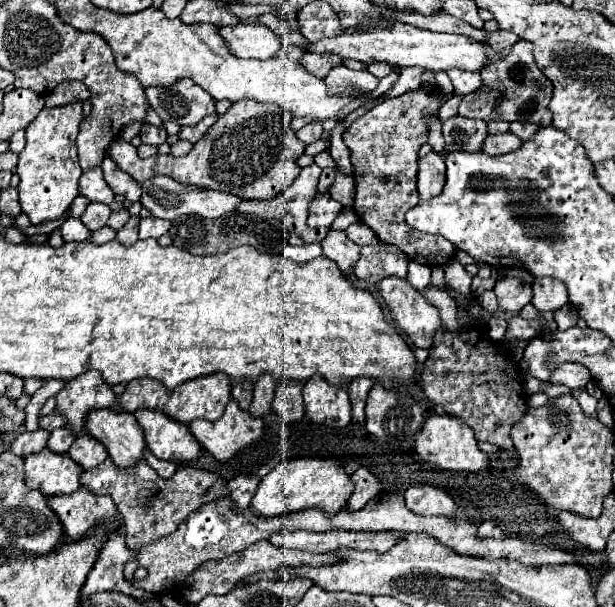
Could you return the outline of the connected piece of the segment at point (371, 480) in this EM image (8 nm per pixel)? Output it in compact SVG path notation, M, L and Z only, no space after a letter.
M359 467L353 473L353 483L355 483L355 491L353 491L353 495L351 495L349 503L347 503L351 511L363 509L363 505L381 491L379 479L367 467Z

